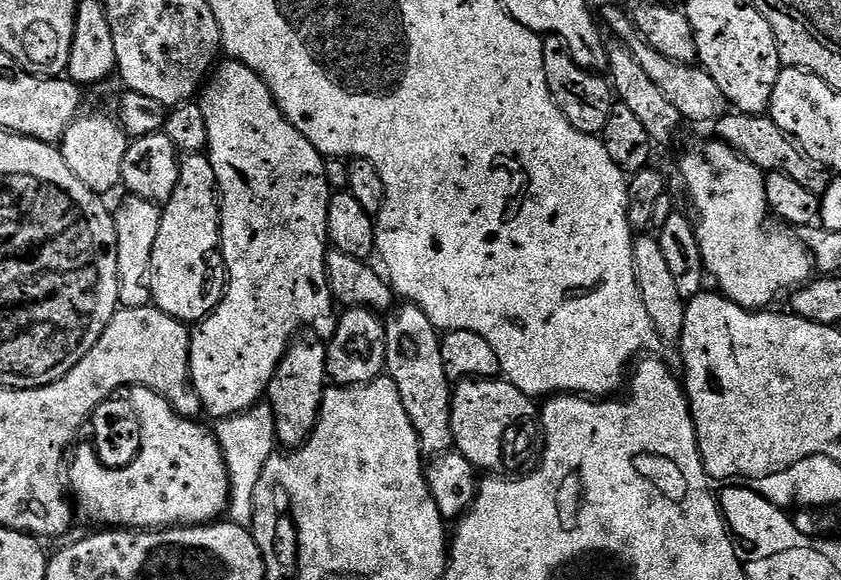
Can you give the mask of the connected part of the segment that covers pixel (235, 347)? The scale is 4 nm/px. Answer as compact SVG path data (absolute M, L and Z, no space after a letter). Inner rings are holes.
M221 59L213 67L199 93L198 103L206 118L206 134L208 135L206 155L208 161L214 166L220 198L220 253L224 255L226 287L220 305L206 319L199 321L191 329L190 374L192 375L192 385L200 399L201 409L205 413L209 412L214 418L213 421L219 422L227 416L236 416L248 408L255 408L265 399L268 383L274 378L276 367L282 362L289 344L292 343L297 333L301 330L311 330L321 338L328 338L336 331L338 312L334 307L332 291L328 285L328 267L326 266L326 258L330 251L328 238L330 182L324 176L325 157L321 156L315 146L282 114L282 110L276 105L276 100L273 98L271 90L266 86L264 79L254 70L250 70L250 66L246 66L241 60Z

